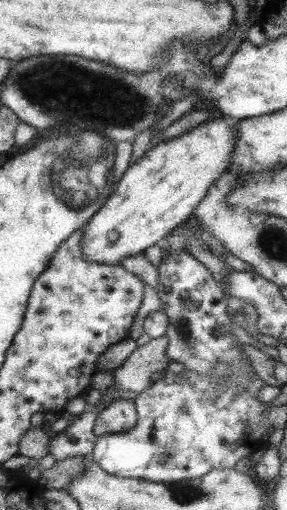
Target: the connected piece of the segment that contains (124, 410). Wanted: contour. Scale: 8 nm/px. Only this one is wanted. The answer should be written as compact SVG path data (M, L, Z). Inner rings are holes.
M119 399L111 401L96 414L92 432L95 437L109 433L125 434L134 427L135 423L136 410L133 401Z

